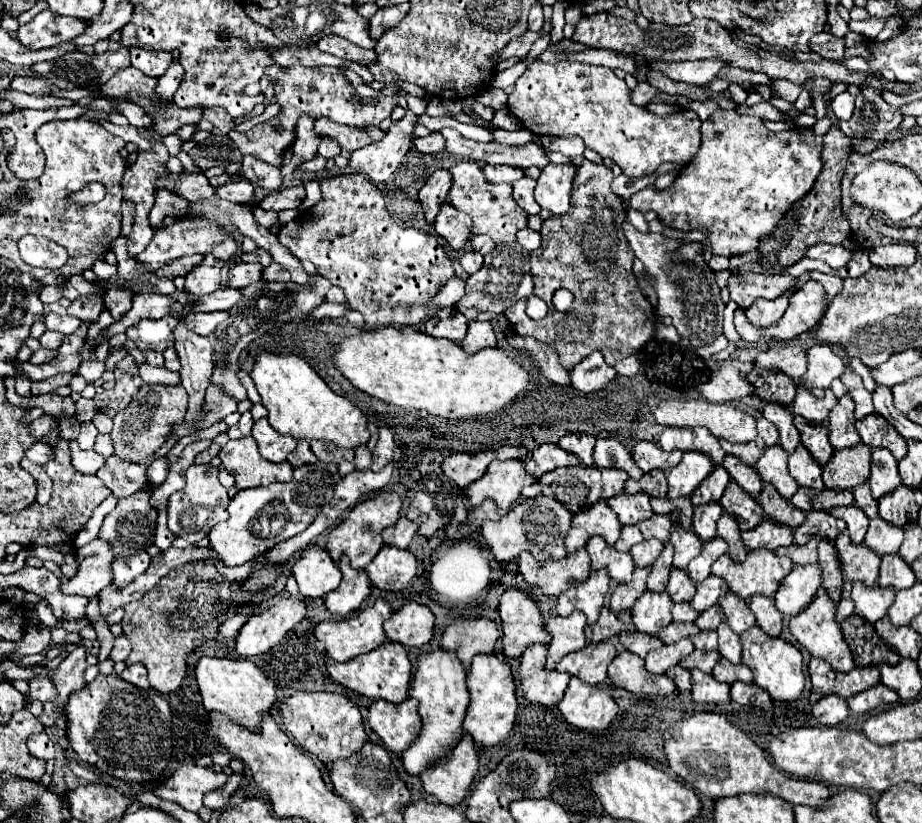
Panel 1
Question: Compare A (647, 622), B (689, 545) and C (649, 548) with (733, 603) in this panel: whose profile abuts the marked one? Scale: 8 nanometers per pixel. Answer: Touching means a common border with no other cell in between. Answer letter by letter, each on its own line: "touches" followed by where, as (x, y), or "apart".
A: apart
B: apart
C: apart

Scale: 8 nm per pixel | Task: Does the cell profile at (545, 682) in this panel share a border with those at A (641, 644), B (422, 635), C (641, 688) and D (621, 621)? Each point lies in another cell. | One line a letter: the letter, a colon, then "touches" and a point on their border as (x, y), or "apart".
A: apart
B: apart
C: apart
D: apart

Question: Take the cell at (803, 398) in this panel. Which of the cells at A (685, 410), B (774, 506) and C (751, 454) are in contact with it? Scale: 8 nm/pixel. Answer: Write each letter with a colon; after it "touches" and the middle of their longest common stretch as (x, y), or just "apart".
A: apart
B: apart
C: apart

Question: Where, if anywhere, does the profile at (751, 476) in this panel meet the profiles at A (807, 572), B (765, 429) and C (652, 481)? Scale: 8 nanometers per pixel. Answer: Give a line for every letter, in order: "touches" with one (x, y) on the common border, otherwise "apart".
A: apart
B: apart
C: apart

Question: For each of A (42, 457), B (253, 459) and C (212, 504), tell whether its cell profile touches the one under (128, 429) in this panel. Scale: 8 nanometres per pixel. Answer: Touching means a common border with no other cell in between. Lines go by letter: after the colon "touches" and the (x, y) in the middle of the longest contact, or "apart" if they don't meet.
A: apart
B: apart
C: apart

